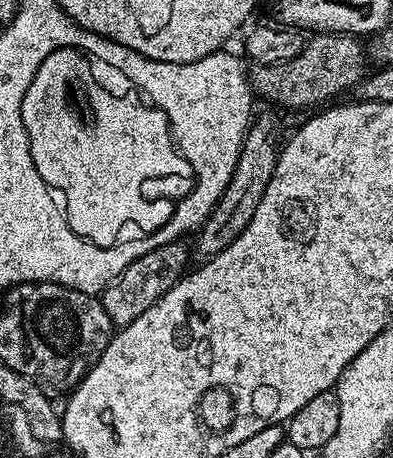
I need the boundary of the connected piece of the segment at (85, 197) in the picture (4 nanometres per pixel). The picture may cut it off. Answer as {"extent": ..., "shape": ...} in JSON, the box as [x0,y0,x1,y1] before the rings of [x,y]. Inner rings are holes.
{"extent":[22,49,191,237],"shape":[[[57,49],[48,55],[48,59],[44,59],[44,63],[40,63],[22,104],[22,118],[30,140],[32,163],[51,190],[60,194],[66,221],[72,231],[81,237],[82,231],[76,225],[71,225],[74,219],[92,219],[98,221],[94,225],[110,225],[106,229],[114,229],[114,225],[120,224],[120,219],[128,219],[131,212],[130,193],[138,193],[138,181],[142,181],[142,177],[150,177],[150,181],[146,181],[146,189],[150,189],[150,193],[154,193],[154,189],[170,189],[168,197],[174,197],[174,193],[179,192],[186,197],[191,191],[190,169],[186,168],[186,162],[174,157],[170,142],[166,142],[166,133],[170,130],[170,127],[164,127],[167,119],[150,119],[151,111],[144,111],[147,102],[141,92],[136,95],[136,111],[108,111],[108,107],[88,105],[90,97],[92,103],[96,103],[94,93],[98,91],[100,95],[100,85],[108,84],[107,75],[94,73],[89,63],[79,50]]]}

